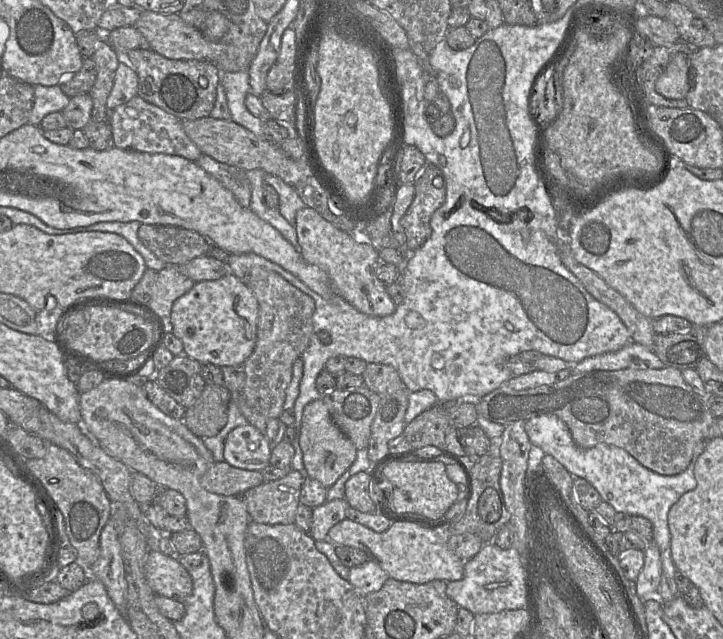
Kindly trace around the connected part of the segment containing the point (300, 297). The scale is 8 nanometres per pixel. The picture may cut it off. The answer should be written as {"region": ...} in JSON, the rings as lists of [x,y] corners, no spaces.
{"region":[[[254,268],[245,282],[258,301],[259,313],[256,345],[243,363],[246,379],[241,393],[251,408],[278,419],[292,379],[293,363],[301,358],[310,342],[315,302],[273,271]]]}

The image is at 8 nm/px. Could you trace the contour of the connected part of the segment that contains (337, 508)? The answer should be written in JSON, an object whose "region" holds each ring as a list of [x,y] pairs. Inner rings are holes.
{"region":[[[345,499],[326,501],[312,509],[312,524],[309,534],[315,541],[327,539],[329,530],[346,518],[349,504]]]}

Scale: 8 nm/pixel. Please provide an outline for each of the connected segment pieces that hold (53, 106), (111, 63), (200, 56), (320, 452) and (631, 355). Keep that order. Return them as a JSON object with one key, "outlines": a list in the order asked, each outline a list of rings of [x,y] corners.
{"outlines":[[[[59,84],[32,86],[34,89],[34,102],[28,124],[39,126],[47,114],[62,111],[70,101],[70,98],[62,92]]],[[[108,41],[97,42],[96,50],[92,55],[97,64],[96,81],[89,91],[93,101],[90,122],[102,122],[108,118],[107,99],[114,84],[116,69],[119,60],[116,51]]],[[[142,10],[134,26],[148,40],[153,51],[168,59],[208,61],[216,65],[220,56],[226,53],[225,44],[207,40],[200,30],[185,23],[179,14],[160,14]]],[[[321,398],[304,407],[299,444],[303,454],[305,476],[318,480],[326,488],[331,487],[350,468],[358,451],[353,442],[335,425]]],[[[630,341],[619,350],[584,358],[577,363],[573,374],[594,370],[620,370],[625,368],[660,369],[665,364],[656,354],[639,343]]]]}

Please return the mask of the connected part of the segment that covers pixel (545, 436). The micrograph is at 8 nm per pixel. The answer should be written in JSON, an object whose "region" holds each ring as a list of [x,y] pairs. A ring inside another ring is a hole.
{"region":[[[543,414],[527,420],[525,431],[532,445],[539,448],[544,454],[554,457],[574,477],[587,480],[599,492],[602,501],[610,504],[616,512],[631,516],[643,516],[652,523],[652,542],[659,548],[662,561],[661,581],[657,589],[657,597],[663,604],[670,603],[677,598],[679,596],[675,581],[677,569],[671,557],[668,512],[683,494],[696,488],[694,466],[704,451],[707,440],[696,444],[692,459],[685,471],[676,475],[661,475],[647,469],[627,451],[614,445],[599,443],[589,449],[579,448],[573,441],[567,425],[552,414]]]}

